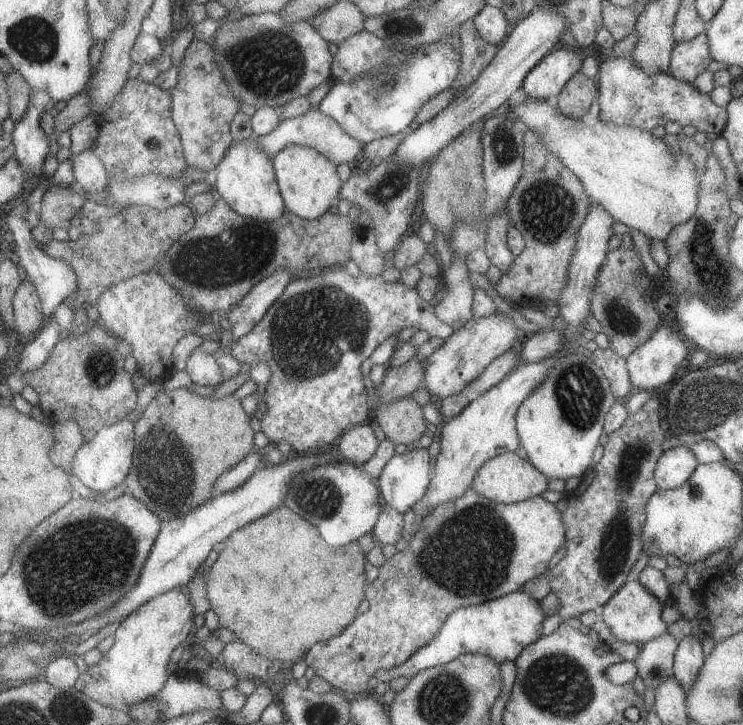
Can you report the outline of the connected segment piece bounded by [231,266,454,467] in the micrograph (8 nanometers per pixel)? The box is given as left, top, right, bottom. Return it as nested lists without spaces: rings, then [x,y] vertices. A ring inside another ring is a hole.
[[[333,266],[321,270],[319,276],[313,276],[312,278],[299,279],[295,281],[289,281],[281,291],[281,294],[275,299],[275,302],[271,303],[271,306],[265,311],[263,318],[255,324],[255,326],[247,333],[238,338],[232,346],[231,354],[235,360],[245,362],[248,365],[254,365],[255,363],[265,363],[270,370],[269,380],[265,388],[263,388],[263,398],[266,411],[263,418],[260,420],[260,431],[266,436],[268,443],[264,447],[259,447],[257,452],[263,459],[260,466],[265,467],[266,463],[264,456],[271,445],[286,442],[294,451],[299,454],[318,453],[323,452],[326,449],[334,447],[340,436],[347,432],[352,426],[367,422],[367,412],[369,411],[369,398],[366,396],[366,388],[363,385],[362,372],[360,364],[375,350],[378,344],[381,344],[388,336],[395,332],[400,332],[404,328],[415,327],[417,330],[425,330],[428,336],[437,336],[441,340],[445,340],[454,330],[443,321],[438,319],[434,313],[434,305],[425,302],[419,298],[417,291],[414,288],[406,288],[399,280],[392,284],[385,283],[380,276],[372,277],[360,273],[357,277],[351,277],[344,267]]]

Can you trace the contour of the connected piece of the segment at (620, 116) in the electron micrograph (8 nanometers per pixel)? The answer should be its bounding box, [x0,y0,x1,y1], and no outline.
[597,57,726,138]

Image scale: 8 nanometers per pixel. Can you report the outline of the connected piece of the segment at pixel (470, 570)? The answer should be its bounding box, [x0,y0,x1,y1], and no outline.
[303,487,565,697]

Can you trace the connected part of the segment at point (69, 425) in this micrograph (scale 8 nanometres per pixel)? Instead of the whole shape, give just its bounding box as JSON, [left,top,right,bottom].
[48,420,85,474]

